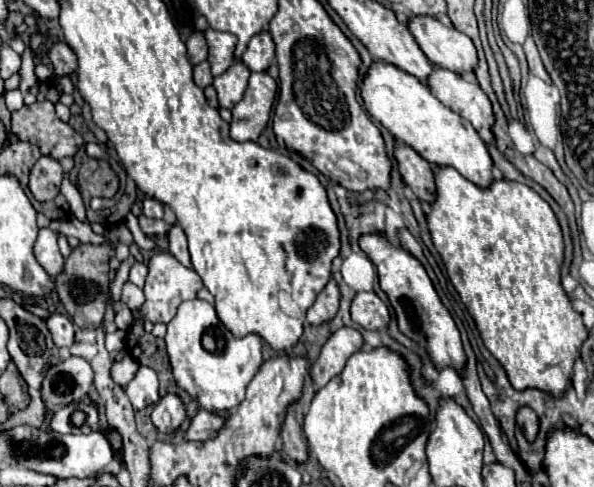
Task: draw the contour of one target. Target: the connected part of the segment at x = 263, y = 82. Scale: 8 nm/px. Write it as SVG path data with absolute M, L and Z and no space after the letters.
M253 72L243 100L233 108L231 138L237 142L257 140L265 130L277 94L277 82L267 72Z

